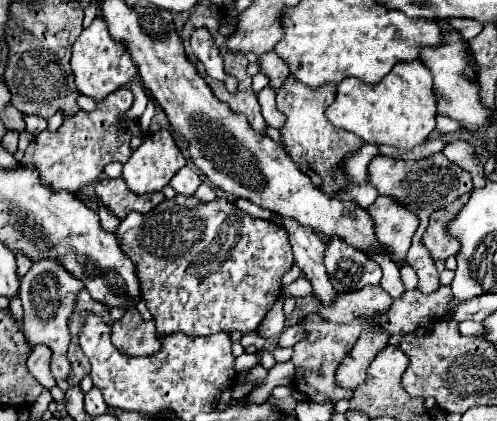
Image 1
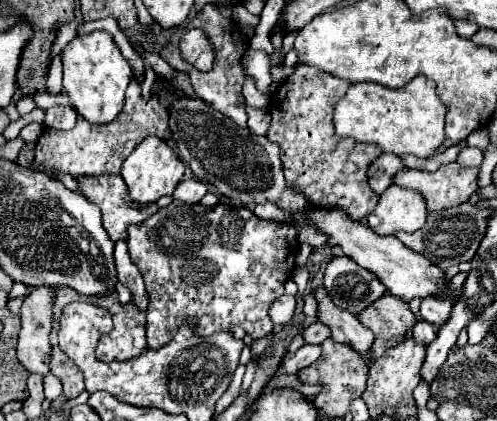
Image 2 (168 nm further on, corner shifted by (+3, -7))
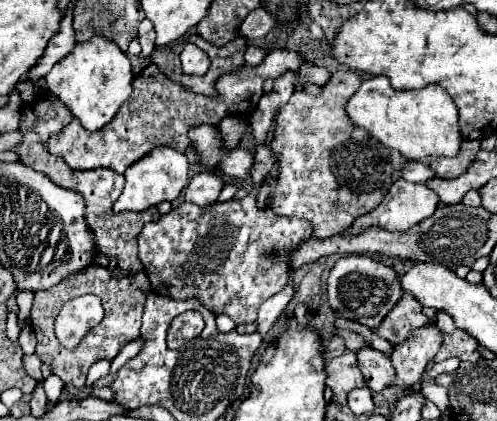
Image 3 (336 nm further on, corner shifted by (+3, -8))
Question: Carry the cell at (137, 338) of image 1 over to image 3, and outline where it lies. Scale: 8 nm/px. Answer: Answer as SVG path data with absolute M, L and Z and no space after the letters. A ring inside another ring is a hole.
M90 266L78 276L70 276L68 280L62 280L54 288L36 292L34 306L32 306L32 328L38 338L36 354L40 356L42 362L46 362L52 368L52 374L56 374L64 384L72 384L74 388L84 388L86 374L94 362L112 360L124 344L140 336L140 320L142 320L142 310L146 302L146 292L150 292L150 282L144 272L138 272L134 282L130 282L126 276L112 278L106 268L98 268L98 266ZM82 294L100 296L106 314L104 314L104 320L96 328L92 328L92 332L84 336L84 340L80 342L76 350L66 350L58 344L54 336L54 318L58 316L62 304Z

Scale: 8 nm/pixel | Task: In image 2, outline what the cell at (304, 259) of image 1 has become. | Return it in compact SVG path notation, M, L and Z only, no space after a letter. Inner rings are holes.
M324 287L318 289L314 295L318 301L318 319L330 327L332 339L352 347L356 353L360 353L364 361L368 361L374 343L374 333L366 329L354 315L348 315L348 311L340 311L332 303L332 299L328 299Z

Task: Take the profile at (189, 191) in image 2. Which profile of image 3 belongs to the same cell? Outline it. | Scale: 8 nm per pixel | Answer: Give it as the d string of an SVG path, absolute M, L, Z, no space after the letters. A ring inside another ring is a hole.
M200 172L186 186L184 198L186 198L186 202L194 202L198 206L208 206L208 204L216 202L222 186L224 186L224 180L220 174Z

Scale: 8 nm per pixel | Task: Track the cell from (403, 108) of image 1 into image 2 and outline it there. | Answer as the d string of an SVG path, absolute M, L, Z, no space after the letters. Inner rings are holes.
M420 75L402 89L388 89L378 83L352 83L346 97L334 109L334 127L338 135L376 143L384 153L430 157L446 139L444 117L446 105L436 95L436 83Z

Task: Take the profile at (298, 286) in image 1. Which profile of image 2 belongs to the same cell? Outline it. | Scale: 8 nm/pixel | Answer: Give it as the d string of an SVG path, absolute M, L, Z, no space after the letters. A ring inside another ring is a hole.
M282 295L280 299L276 299L276 303L272 303L268 315L274 325L284 325L292 319L294 309L296 309L296 299L292 295Z

